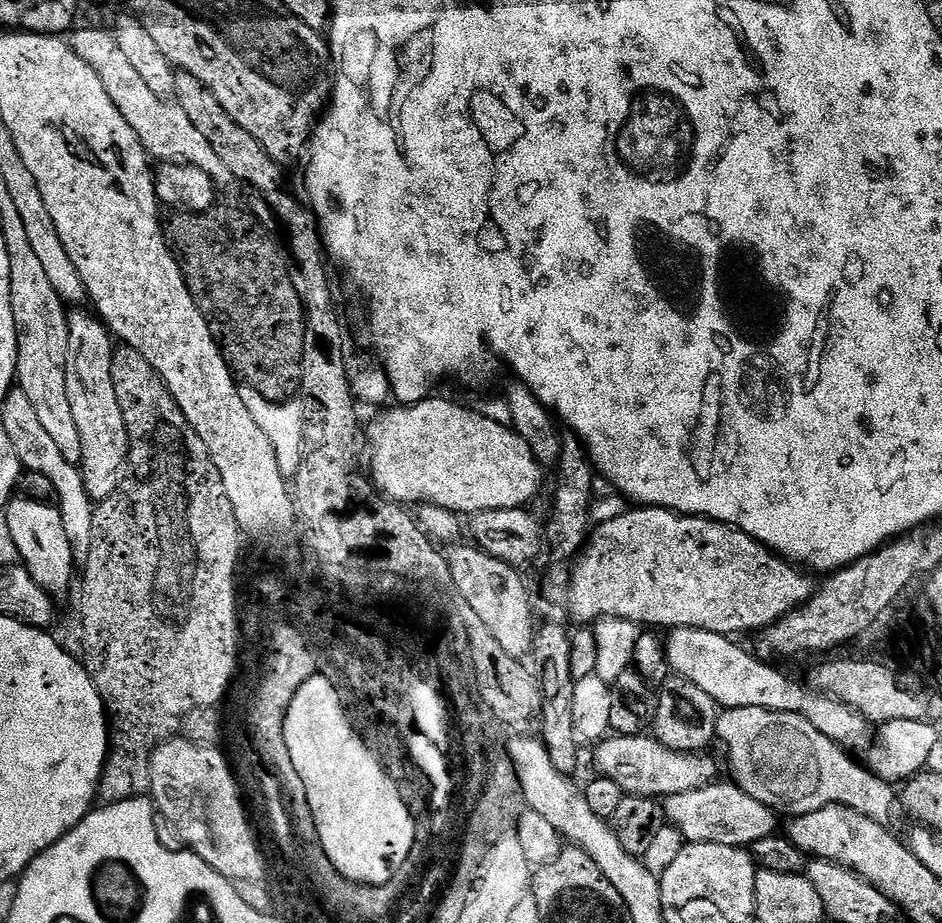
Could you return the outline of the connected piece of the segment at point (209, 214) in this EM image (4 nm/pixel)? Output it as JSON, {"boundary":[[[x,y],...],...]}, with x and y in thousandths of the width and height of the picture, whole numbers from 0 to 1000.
{"boundary":[[[226,223],[217,230],[203,228],[175,229],[172,234],[172,246],[174,248],[174,261],[177,262],[183,277],[189,284],[189,288],[193,293],[193,301],[197,306],[197,310],[210,332],[214,345],[219,345],[219,353],[223,358],[227,371],[234,376],[234,381],[238,385],[238,390],[242,393],[242,400],[246,402],[247,407],[258,419],[274,423],[274,427],[278,427],[278,431],[282,431],[289,438],[300,438],[309,434],[318,424],[325,349],[323,348],[323,333],[316,323],[316,314],[312,314],[312,306],[308,306],[306,278],[301,276],[301,270],[291,259],[290,252],[283,251],[266,230],[262,228],[254,230],[251,225],[232,225],[232,223]]]}

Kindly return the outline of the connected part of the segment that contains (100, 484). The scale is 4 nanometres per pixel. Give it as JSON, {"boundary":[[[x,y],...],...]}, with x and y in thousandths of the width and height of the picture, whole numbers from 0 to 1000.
{"boundary":[[[76,336],[72,338],[72,387],[70,388],[70,428],[74,431],[74,445],[79,447],[79,457],[83,462],[83,470],[87,473],[87,501],[84,509],[89,519],[89,525],[93,532],[93,537],[100,544],[105,544],[117,540],[117,535],[121,535],[121,531],[125,531],[125,527],[130,527],[133,516],[136,514],[136,467],[134,466],[134,457],[130,453],[130,440],[125,440],[125,427],[121,427],[121,410],[117,405],[117,392],[119,391],[119,378],[121,376],[120,365],[114,355],[97,337],[85,338],[89,336]]]}

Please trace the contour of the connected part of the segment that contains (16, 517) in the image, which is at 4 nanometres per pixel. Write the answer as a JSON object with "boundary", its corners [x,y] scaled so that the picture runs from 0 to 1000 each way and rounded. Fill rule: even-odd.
{"boundary":[[[14,540],[8,543],[8,549],[3,556],[11,570],[11,583],[15,583],[17,601],[20,610],[56,648],[64,645],[76,633],[76,611],[79,603],[74,583],[70,583],[70,570],[66,566],[63,549],[45,544],[36,544],[24,540]]]}

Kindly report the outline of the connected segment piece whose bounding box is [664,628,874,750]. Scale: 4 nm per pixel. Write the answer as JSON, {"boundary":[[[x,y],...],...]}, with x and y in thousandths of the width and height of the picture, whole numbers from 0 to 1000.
{"boundary":[[[715,680],[708,686],[705,703],[709,710],[710,725],[717,731],[727,732],[732,739],[737,739],[737,743],[749,748],[749,752],[754,752],[754,756],[758,756],[765,768],[805,765],[809,769],[842,771],[851,778],[856,778],[856,782],[860,782],[869,793],[877,795],[877,800],[881,800],[885,805],[900,813],[904,813],[904,809],[911,806],[914,806],[914,808],[920,807],[927,801],[928,793],[924,788],[923,780],[911,769],[907,769],[885,756],[874,754],[872,750],[865,750],[863,745],[855,743],[850,738],[849,742],[845,737],[835,737],[824,725],[827,723],[804,713],[795,703],[794,707],[792,703],[785,702],[780,698],[781,696],[780,692],[766,687],[751,685],[748,680]]]}

